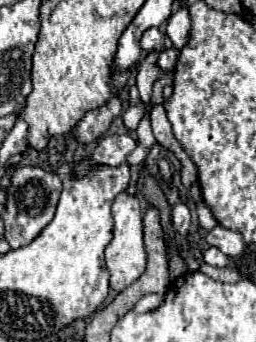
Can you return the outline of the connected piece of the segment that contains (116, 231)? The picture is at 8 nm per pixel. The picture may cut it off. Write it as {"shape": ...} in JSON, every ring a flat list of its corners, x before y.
{"shape":[[127,193,117,195,111,211,115,225,113,225,113,238,105,247,105,265,111,275,111,279,109,279,111,289,115,289,119,293,141,277,141,273,145,271,147,255,143,249,143,223,141,223,141,207,139,207,137,197,129,197]]}

